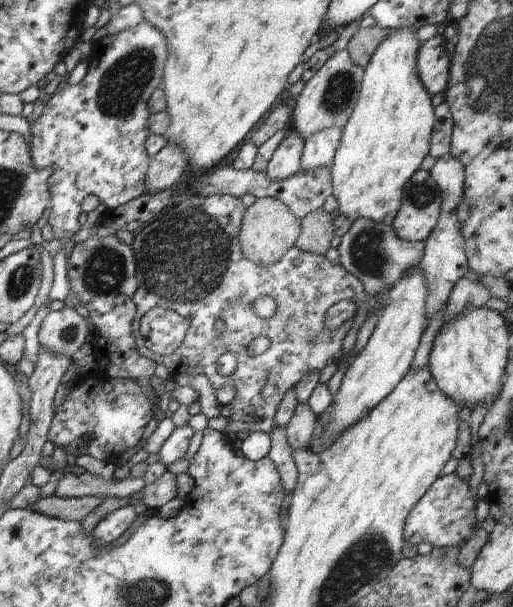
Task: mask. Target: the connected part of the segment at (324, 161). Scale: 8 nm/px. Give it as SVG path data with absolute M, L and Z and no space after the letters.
M328 128L324 132L310 136L304 142L304 150L300 158L300 172L308 174L308 172L322 170L322 168L330 170L334 162L334 154L340 146L340 138L342 138L340 128Z

